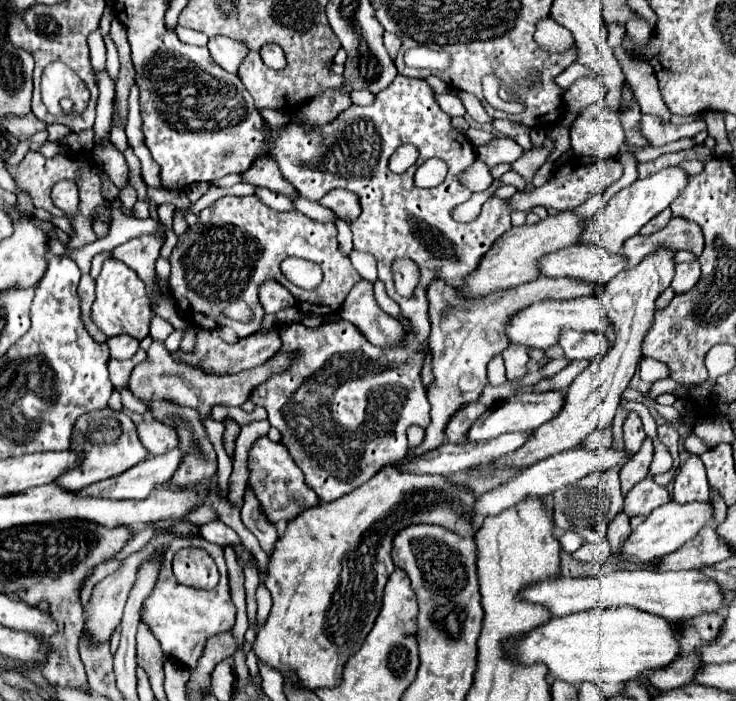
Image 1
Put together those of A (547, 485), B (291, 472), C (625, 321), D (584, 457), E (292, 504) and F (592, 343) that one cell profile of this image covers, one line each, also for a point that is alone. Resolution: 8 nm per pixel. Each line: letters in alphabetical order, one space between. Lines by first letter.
A D
B E
C
F

